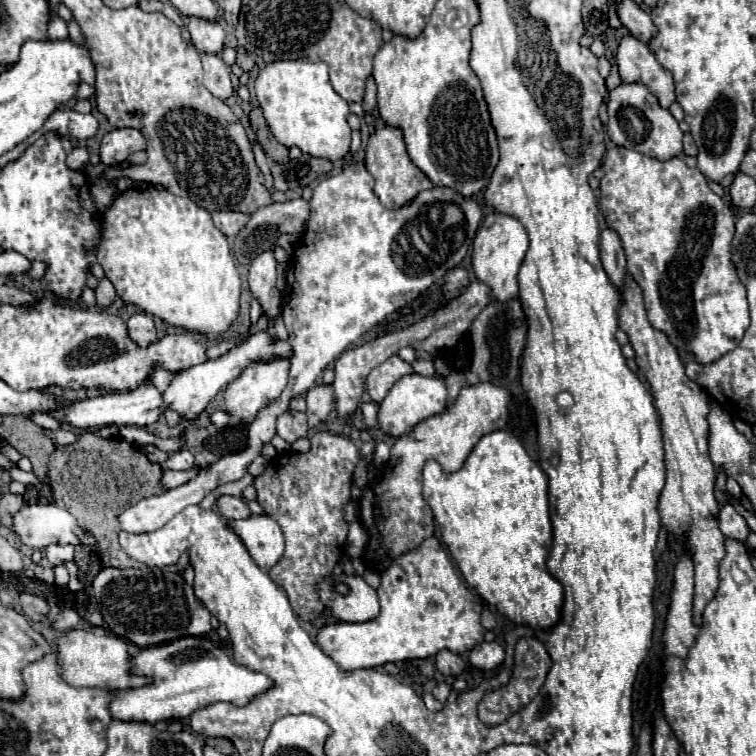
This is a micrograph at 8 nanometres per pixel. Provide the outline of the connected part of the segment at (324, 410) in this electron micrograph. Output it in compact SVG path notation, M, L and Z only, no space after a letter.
M315 386L307 392L305 400L307 400L307 410L305 410L307 424L309 428L315 428L329 416L333 408L333 402L335 402L333 386Z

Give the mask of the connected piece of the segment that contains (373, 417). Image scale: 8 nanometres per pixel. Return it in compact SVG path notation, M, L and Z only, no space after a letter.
M363 402L363 404L361 404L361 410L363 410L363 414L369 414L369 430L377 428L377 426L379 426L379 422L377 422L379 404L377 404L377 402Z

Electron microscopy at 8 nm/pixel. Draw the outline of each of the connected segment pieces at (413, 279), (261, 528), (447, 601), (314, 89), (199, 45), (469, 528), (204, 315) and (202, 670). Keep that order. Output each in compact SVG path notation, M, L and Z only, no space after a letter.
M349 164L343 166L339 174L323 178L315 188L313 188L313 198L311 198L311 218L309 218L309 228L303 234L303 242L297 246L295 256L289 262L287 270L287 286L283 290L283 300L287 302L283 308L283 320L289 330L289 342L293 346L293 358L291 368L289 368L289 382L273 404L263 408L255 422L249 426L249 446L243 452L229 454L219 458L215 464L207 466L205 470L199 472L197 478L189 480L187 484L167 490L161 496L151 496L135 506L127 508L121 516L121 528L125 532L141 534L141 532L153 532L167 524L177 512L181 512L189 504L199 504L209 492L213 492L217 486L235 482L243 478L247 472L251 460L261 454L261 444L271 442L275 436L275 420L279 414L283 414L289 408L289 400L295 396L301 396L307 392L317 376L327 368L331 360L341 356L351 344L355 344L365 332L375 328L389 316L393 310L401 308L403 304L411 302L417 298L421 292L429 290L433 284L441 282L445 272L455 268L467 254L471 240L475 238L475 232L481 222L481 208L477 202L471 198L459 194L453 188L431 188L421 192L411 204L399 208L399 210L389 210L381 206L379 198L373 194L373 176L367 172L365 164Z
M251 514L251 518L231 520L231 530L241 538L243 546L261 570L269 570L283 556L281 526L269 514Z
M435 536L425 538L419 548L393 560L381 574L379 604L379 616L369 622L335 622L319 630L317 644L337 662L339 668L357 670L383 666L387 662L429 658L443 648L463 654L483 642L483 604L467 584L459 580L455 566Z
M273 62L259 70L255 80L255 94L271 134L277 142L291 148L297 146L301 152L315 158L327 158L331 162L343 158L351 146L351 128L347 124L349 106L333 90L325 62Z
M189 18L187 30L191 34L191 44L197 52L219 54L223 50L225 30L219 22L207 22L201 18Z
M507 429L485 434L469 454L459 472L445 474L435 460L423 468L423 498L429 502L439 524L441 541L447 544L451 558L459 566L467 584L503 616L515 624L537 630L551 630L561 620L563 586L549 574L545 560L553 544L547 474L535 464L520 440Z
M131 188L121 192L111 208L105 212L103 238L97 248L97 262L103 266L105 276L117 290L125 304L135 304L143 312L161 318L171 326L189 332L201 332L209 340L221 338L239 316L241 278L229 252L229 242L223 232L213 224L211 214L191 202L171 194L169 190Z
M193 636L143 648L139 654L133 656L133 670L137 674L153 676L155 682L143 688L115 692L109 710L111 716L117 720L135 720L149 724L155 724L165 718L183 720L191 712L215 702L233 702L237 706L243 706L253 696L273 686L273 682L265 674L251 672L235 664L221 648L213 646L209 638Z

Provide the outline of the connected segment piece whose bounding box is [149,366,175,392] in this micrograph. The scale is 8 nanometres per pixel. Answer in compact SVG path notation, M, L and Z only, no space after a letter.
M155 366L155 370L149 374L149 382L155 384L161 392L169 386L169 382L171 382L173 378L175 378L175 374L169 372L169 370L165 370L165 368L161 368L161 366Z

